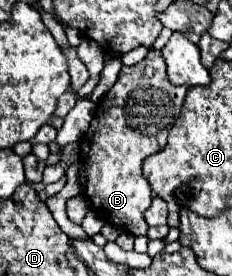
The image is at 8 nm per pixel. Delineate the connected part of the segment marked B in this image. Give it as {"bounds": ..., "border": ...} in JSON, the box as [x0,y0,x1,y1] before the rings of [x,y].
{"bounds":[80,49,188,235],"border":[[[152,49],[144,61],[132,67],[122,67],[114,87],[100,99],[96,115],[80,141],[80,163],[86,169],[86,197],[90,199],[92,211],[96,211],[106,223],[112,223],[132,235],[146,235],[148,225],[144,221],[144,211],[150,207],[152,189],[142,175],[142,161],[166,145],[168,131],[180,115],[186,91],[188,87],[172,85],[168,81],[162,53]]]}

